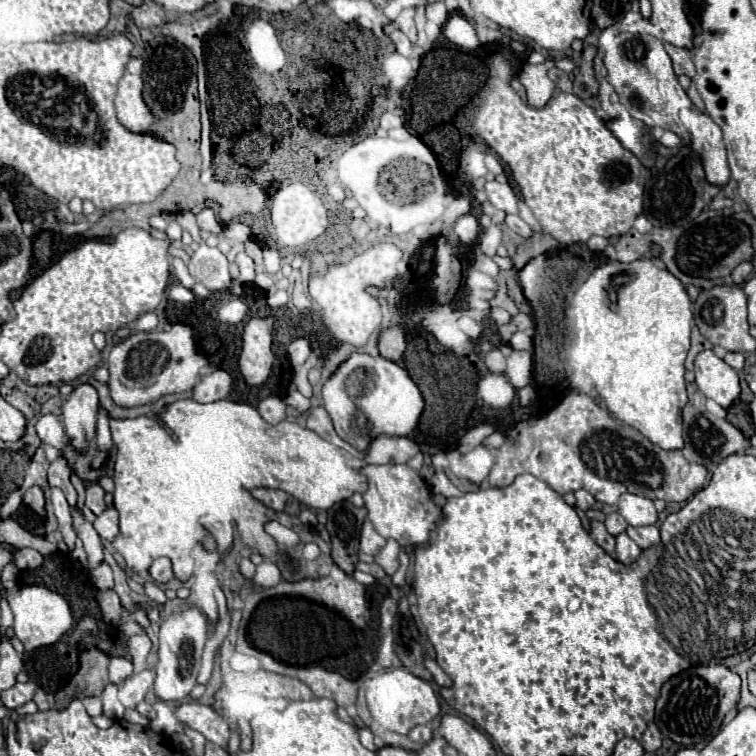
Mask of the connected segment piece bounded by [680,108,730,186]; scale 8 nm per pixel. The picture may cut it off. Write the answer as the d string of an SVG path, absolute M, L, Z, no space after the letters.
M696 108L682 110L682 124L692 136L692 148L702 158L706 180L712 186L726 186L730 182L730 168L726 160L726 148L722 142L722 130L708 114Z

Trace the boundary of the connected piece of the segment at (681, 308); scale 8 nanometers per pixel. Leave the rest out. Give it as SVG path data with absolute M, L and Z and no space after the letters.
M658 248L632 262L606 262L598 266L588 280L574 294L568 316L574 322L574 340L568 348L568 366L572 374L586 374L594 380L594 388L600 394L606 408L626 426L640 432L646 440L662 450L682 450L684 448L682 411L686 398L684 382L684 360L690 348L690 328L692 328L692 302L678 278L674 278L666 268L656 266L654 258Z

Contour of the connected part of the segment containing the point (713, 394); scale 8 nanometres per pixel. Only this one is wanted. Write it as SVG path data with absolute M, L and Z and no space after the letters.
M704 350L694 360L696 384L706 398L712 398L722 408L730 408L740 396L740 378L712 350Z

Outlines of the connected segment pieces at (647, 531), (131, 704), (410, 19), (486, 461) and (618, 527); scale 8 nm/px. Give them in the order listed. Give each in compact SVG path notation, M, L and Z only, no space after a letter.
M630 526L630 528L626 530L626 534L628 534L642 550L658 544L658 540L660 540L660 532L658 532L656 526L642 526L642 528L632 528L632 526Z
M146 668L130 678L126 678L120 688L118 688L118 698L126 708L136 708L138 702L144 700L146 692L152 688L154 684L154 676L156 672L152 668Z
M408 8L408 10L404 10L396 20L394 20L394 24L412 40L412 42L416 42L416 28L414 28L414 14L416 14L416 8Z
M478 446L472 452L468 452L464 456L464 468L466 468L468 482L480 486L486 480L486 476L490 474L490 470L494 466L494 460L496 460L494 450L490 450L486 446Z
M610 514L610 516L606 516L606 530L608 530L608 534L612 534L612 536L618 536L618 534L622 534L626 528L628 528L628 524L626 524L626 520L622 520L622 516L620 514Z

